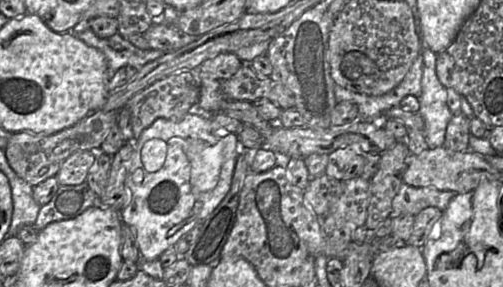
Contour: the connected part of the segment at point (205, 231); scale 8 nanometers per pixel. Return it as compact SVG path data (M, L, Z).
M240 153L236 159L229 192L204 220L195 240L189 242L184 259L191 266L210 264L215 267L219 264L218 258L235 223L240 191L249 170L245 155Z

